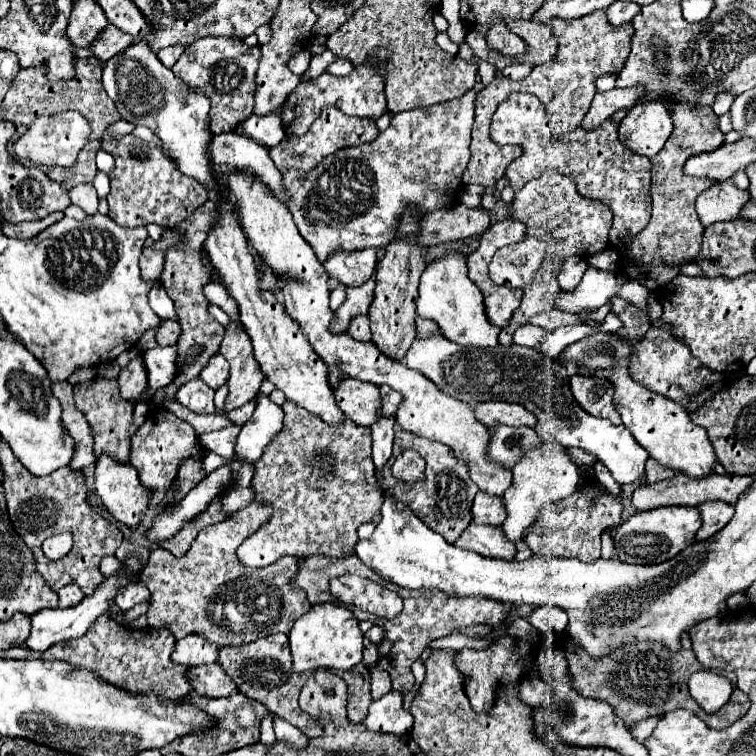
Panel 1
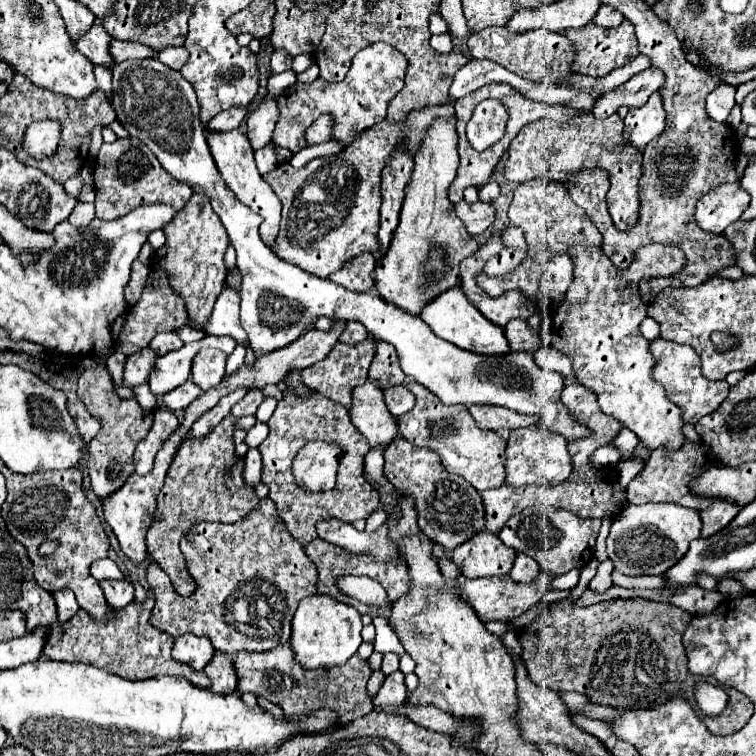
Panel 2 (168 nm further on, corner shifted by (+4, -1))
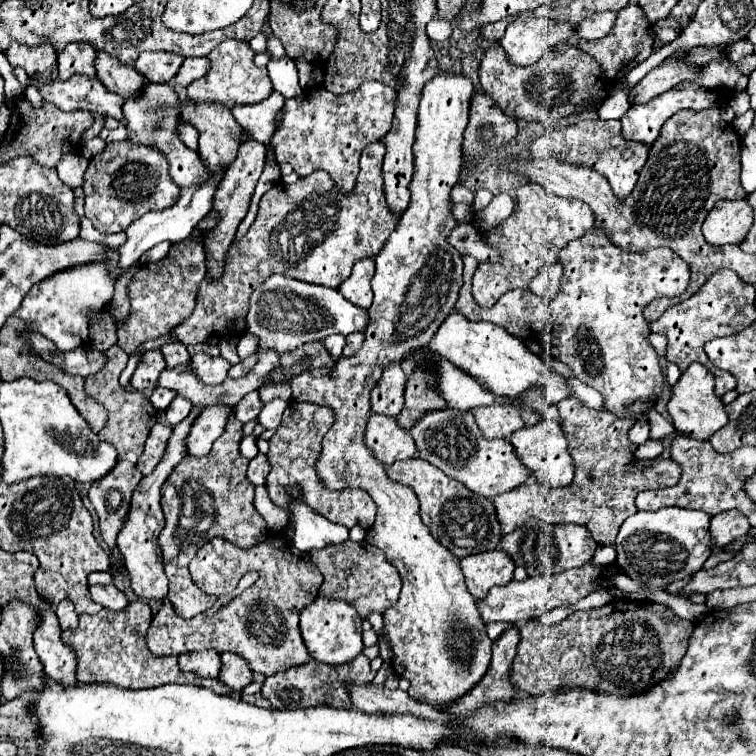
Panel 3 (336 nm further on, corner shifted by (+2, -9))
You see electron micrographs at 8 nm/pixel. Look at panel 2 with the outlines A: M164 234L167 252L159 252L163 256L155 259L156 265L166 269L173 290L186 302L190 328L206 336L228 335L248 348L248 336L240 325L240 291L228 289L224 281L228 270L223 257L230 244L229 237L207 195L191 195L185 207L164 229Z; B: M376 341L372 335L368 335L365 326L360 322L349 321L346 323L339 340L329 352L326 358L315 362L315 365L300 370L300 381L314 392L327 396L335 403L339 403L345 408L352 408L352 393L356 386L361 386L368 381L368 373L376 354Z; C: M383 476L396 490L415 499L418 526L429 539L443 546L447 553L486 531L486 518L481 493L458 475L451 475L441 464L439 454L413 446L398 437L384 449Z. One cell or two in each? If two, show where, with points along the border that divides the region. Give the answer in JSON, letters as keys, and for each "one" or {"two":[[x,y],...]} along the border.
{"A":{"two":[[225,286],[214,301],[212,309],[203,323],[201,325],[192,322],[189,324]]},"B":{"two":[[368,336],[354,344],[337,341]]},"C":"one"}

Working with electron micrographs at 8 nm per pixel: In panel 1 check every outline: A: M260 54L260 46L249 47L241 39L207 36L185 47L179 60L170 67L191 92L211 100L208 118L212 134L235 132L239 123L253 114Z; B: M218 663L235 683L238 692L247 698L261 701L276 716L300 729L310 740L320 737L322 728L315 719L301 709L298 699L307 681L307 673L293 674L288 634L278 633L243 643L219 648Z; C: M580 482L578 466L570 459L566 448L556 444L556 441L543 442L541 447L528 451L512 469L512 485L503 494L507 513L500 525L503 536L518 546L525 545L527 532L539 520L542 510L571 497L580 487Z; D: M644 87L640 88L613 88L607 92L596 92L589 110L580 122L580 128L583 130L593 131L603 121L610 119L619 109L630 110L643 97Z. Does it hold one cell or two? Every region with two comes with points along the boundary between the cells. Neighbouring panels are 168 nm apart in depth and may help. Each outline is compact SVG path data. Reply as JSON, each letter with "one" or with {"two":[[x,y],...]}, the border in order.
{"A":"one","B":"one","C":"one","D":"one"}

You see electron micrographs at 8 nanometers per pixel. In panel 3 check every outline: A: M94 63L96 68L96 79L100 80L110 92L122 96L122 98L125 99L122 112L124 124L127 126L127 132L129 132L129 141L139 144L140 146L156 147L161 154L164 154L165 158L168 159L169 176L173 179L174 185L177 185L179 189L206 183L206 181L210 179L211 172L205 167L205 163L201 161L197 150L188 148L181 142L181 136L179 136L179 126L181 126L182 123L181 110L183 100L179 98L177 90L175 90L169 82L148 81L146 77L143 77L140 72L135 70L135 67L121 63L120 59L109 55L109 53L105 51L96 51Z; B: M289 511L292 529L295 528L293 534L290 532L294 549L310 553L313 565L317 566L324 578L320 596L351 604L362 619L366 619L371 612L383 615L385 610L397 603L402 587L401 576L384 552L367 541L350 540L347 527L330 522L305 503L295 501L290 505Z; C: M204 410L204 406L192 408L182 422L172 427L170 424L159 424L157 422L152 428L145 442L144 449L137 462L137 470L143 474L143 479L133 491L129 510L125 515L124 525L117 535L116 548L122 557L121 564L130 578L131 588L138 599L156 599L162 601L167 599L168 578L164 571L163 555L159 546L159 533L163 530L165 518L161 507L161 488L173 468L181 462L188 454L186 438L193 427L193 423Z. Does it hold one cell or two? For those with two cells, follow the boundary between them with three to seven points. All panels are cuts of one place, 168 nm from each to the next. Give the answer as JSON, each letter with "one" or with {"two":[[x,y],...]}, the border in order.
{"A":{"two":[[147,80],[136,94],[125,99]]},"B":{"two":[[348,539],[340,544],[314,548],[310,552]]},"C":{"two":[[173,427],[159,461],[153,471],[143,477]]}}

